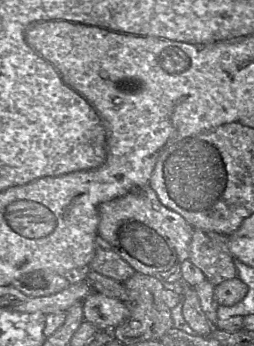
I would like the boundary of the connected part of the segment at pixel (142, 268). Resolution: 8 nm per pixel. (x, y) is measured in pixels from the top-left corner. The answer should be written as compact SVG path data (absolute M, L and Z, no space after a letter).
M149 185L134 187L124 196L100 204L98 213L98 236L107 241L137 273L170 283L182 281L181 263L189 259L194 228L180 214L165 207Z

